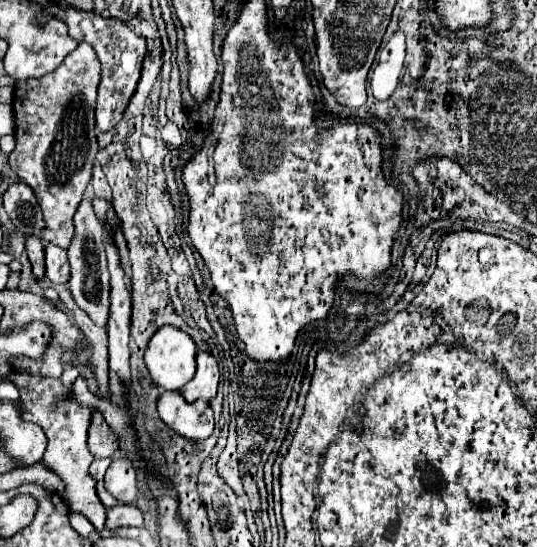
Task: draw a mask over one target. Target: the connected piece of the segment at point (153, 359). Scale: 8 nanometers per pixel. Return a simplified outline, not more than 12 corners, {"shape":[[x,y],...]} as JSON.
{"shape":[[167,325],[145,363],[157,387],[179,391],[195,375],[195,341]]}

